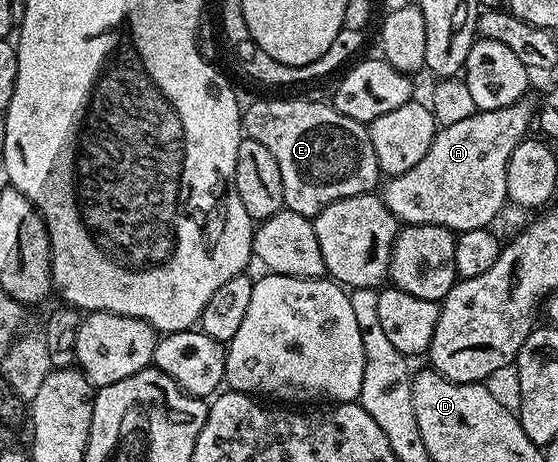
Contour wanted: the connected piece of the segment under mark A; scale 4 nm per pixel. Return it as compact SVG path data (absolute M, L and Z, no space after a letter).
M517 104L497 110L482 110L457 122L441 125L430 144L430 152L426 152L410 172L389 177L383 183L382 197L386 208L390 208L397 223L409 226L444 226L453 232L491 227L496 213L508 202L506 164L510 164L510 152L514 152L529 133L528 121L531 118L533 121L533 111L531 114L524 104Z

